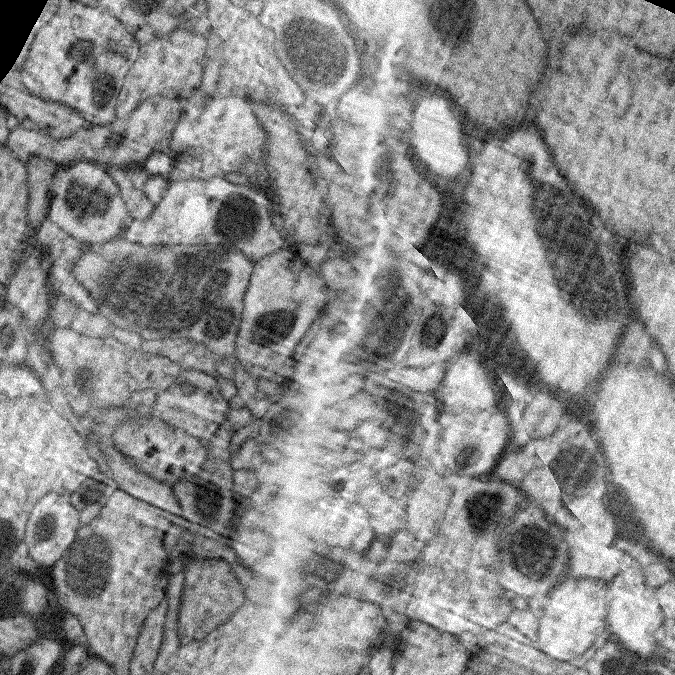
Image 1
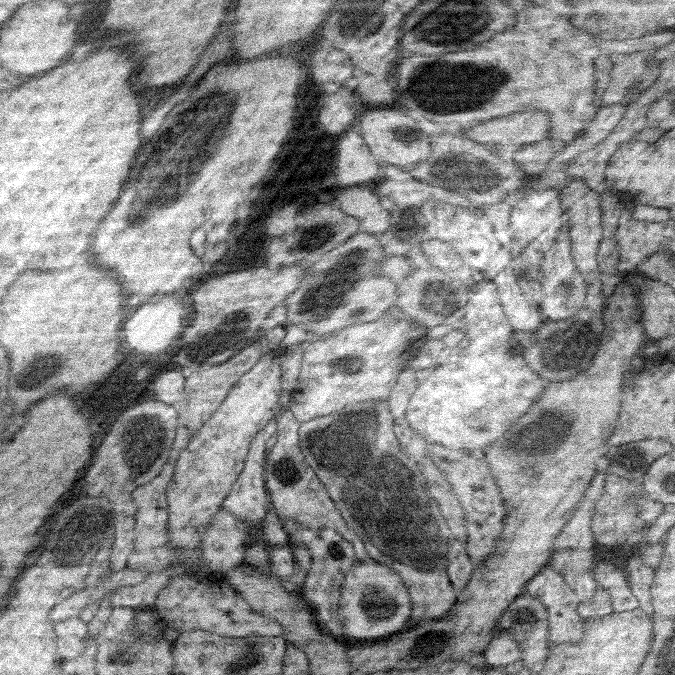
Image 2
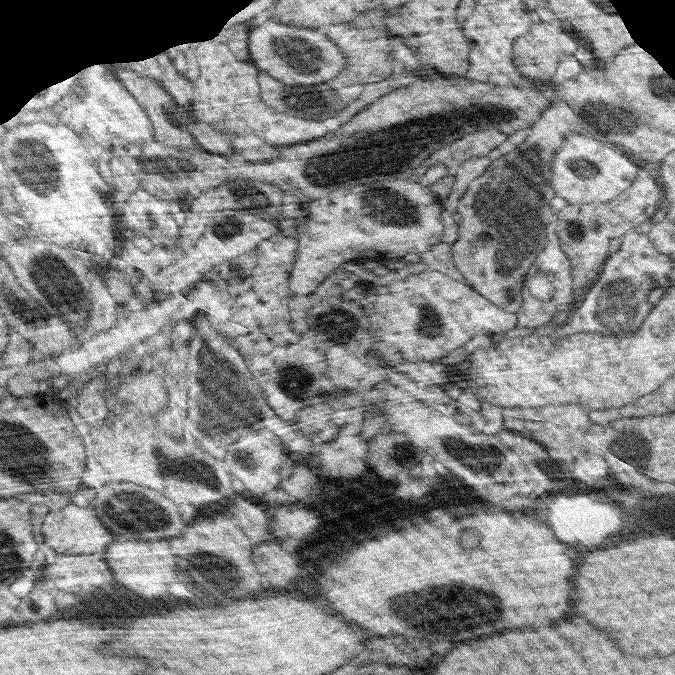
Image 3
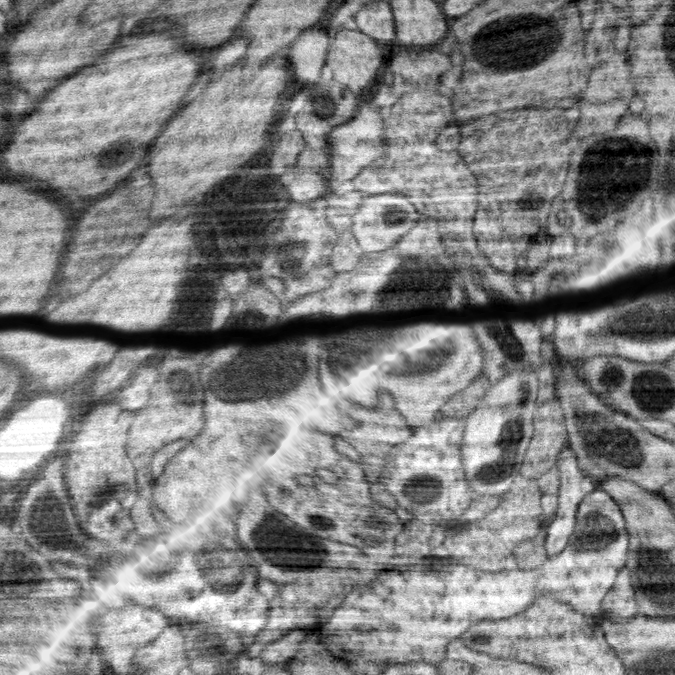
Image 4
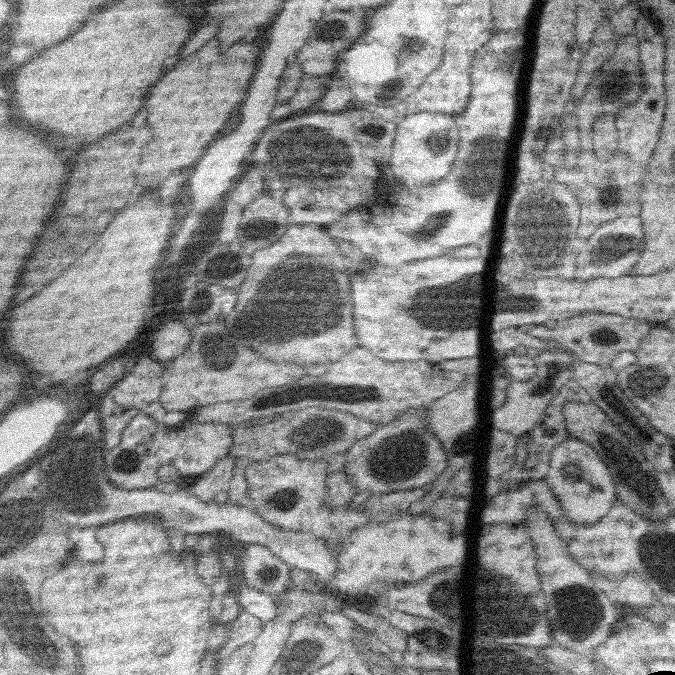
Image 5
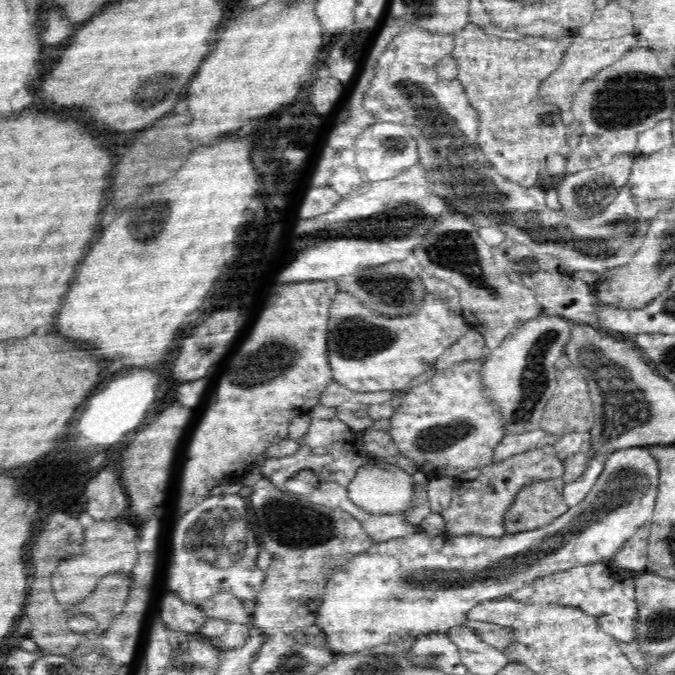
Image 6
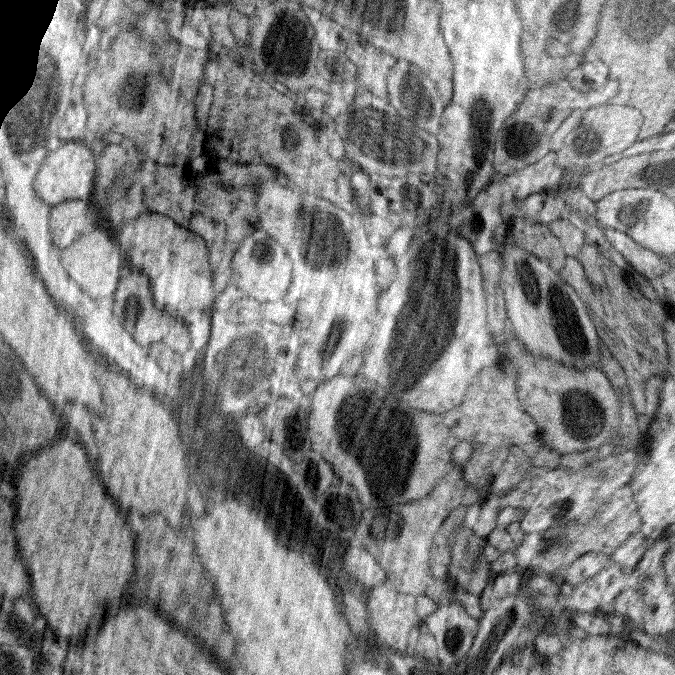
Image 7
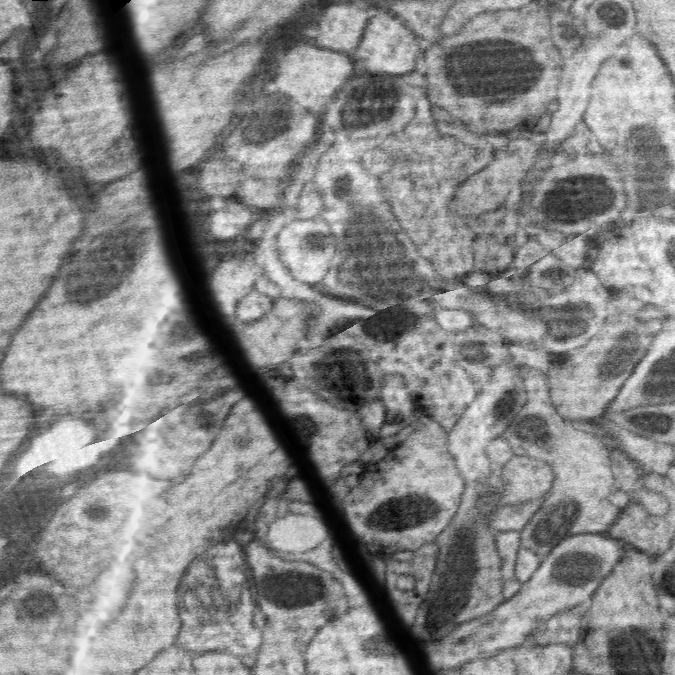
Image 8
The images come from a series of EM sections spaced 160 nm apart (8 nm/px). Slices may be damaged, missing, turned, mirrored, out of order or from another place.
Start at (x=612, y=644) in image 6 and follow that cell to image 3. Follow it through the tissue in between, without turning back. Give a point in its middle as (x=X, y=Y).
(x=501, y=16)

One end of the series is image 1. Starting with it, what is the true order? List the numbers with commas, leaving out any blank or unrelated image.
1, 2, 3, 8, 6, 4, 7, 5

